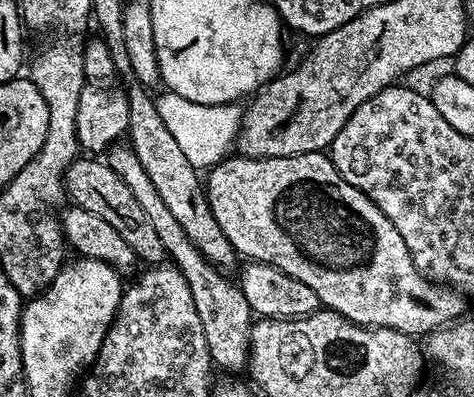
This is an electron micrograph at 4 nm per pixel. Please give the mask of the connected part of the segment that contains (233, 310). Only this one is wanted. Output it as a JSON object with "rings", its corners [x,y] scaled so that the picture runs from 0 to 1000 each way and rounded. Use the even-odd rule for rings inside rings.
{"rings":[[[245,365],[226,383],[224,406],[274,466],[274,486],[308,526],[308,547],[325,567],[333,584],[333,602],[342,607],[352,650],[392,698],[401,718],[401,738],[409,748],[409,778],[418,778],[418,809],[426,809],[426,839],[435,839],[435,869],[443,879],[443,899],[449,917],[473,940],[513,937],[523,919],[523,872],[532,856],[532,816],[536,788],[511,738],[504,710],[496,700],[479,703],[466,675],[454,673],[424,632],[401,607],[392,577],[376,562],[367,537],[350,521],[350,506],[342,506],[333,476],[325,476],[325,456],[316,456],[308,426],[300,426],[300,406],[291,406],[276,368]],[[262,368],[262,370],[253,370]]]}

